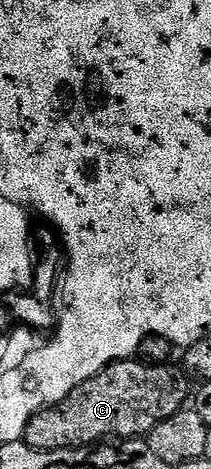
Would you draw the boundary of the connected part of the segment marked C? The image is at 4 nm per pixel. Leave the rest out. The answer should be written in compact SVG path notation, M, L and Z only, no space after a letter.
M140 359L115 361L91 379L79 383L67 399L57 405L46 404L29 420L23 431L24 444L38 449L40 453L50 453L60 449L87 449L100 446L110 439L144 438L163 419L171 419L180 409L186 408L191 397L190 378L176 364L147 365Z

